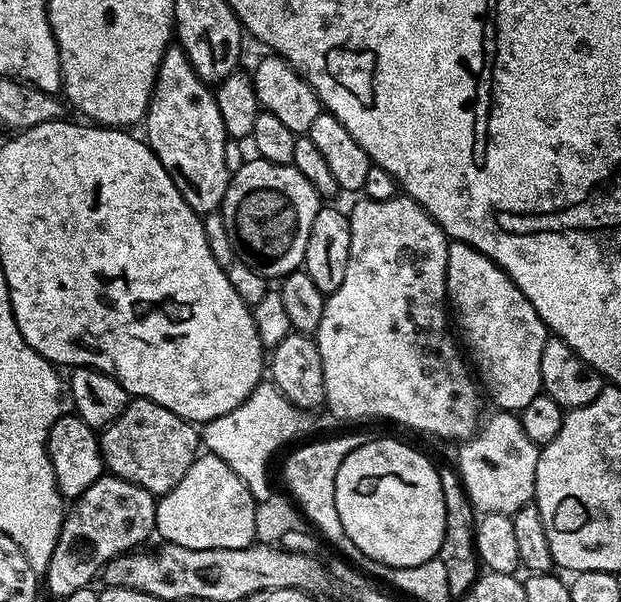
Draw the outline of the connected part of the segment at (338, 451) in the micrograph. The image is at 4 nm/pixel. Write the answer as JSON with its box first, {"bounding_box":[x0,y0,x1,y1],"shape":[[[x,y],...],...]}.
{"bounding_box":[282,434,368,547],"shape":[[[344,434],[342,436],[334,436],[316,442],[310,442],[294,452],[290,453],[284,462],[282,468],[282,476],[288,488],[287,493],[291,499],[298,506],[302,502],[302,498],[310,498],[310,510],[301,510],[302,516],[310,523],[310,521],[317,527],[314,527],[321,537],[331,546],[338,547],[338,538],[344,538],[347,533],[344,532],[344,526],[340,524],[340,516],[337,510],[334,514],[330,514],[330,490],[306,490],[306,486],[326,486],[326,482],[336,481],[336,472],[340,470],[340,465],[344,462],[344,457],[348,456],[349,452],[355,451],[356,448],[363,445],[368,440],[367,435],[362,434]]]}

